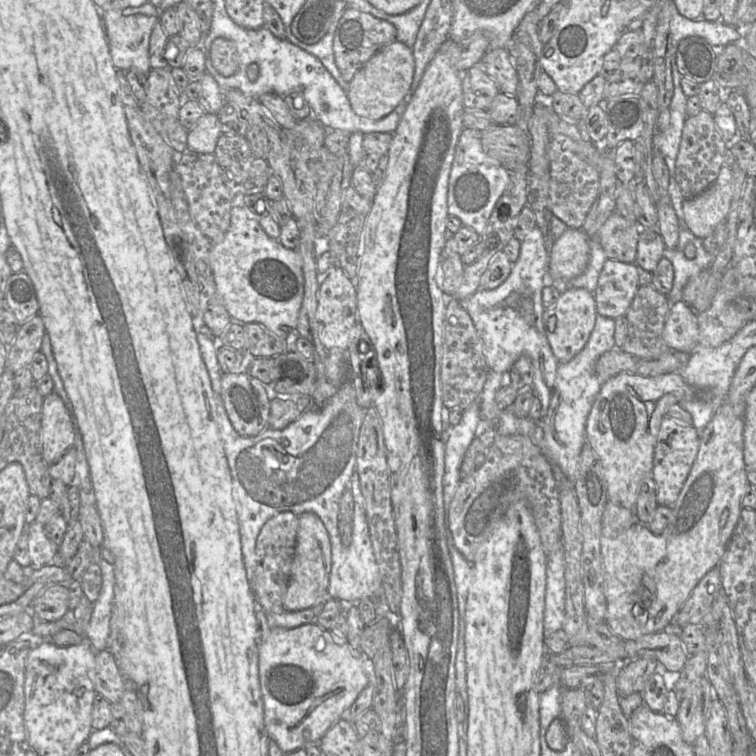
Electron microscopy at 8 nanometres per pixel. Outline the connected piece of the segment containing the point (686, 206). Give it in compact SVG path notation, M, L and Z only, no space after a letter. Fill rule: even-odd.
M723 165L713 184L682 204L684 223L698 238L704 239L726 219L733 195L731 170Z

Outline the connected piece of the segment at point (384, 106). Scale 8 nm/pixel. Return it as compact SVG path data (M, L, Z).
M395 40L370 58L348 83L347 98L354 113L379 120L390 114L410 91L415 70L412 49Z

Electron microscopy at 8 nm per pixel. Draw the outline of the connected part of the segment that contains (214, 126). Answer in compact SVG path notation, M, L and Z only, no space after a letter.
M205 112L195 126L188 130L186 151L213 154L221 134L217 114Z

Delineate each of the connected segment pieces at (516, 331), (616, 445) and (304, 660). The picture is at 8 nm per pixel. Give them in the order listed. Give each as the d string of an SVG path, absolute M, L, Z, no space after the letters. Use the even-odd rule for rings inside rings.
M539 228L532 229L525 239L520 242L520 253L517 261L512 264L508 278L497 288L492 290L479 289L463 303L468 315L471 317L479 340L482 352L490 371L507 374L514 363L522 355L527 355L532 361L533 383L532 392L541 402L542 417L547 413L554 391L559 361L554 356L548 342L544 324L542 304L542 289L548 281L549 253L545 247L545 240Z
M620 373L602 384L587 418L586 437L600 459L608 500L634 509L640 483L652 476L657 435L667 410L671 405L692 397L707 398L708 394L694 390L680 373L656 377Z
M315 622L295 628L272 627L268 637L259 644L259 683L266 732L269 738L277 743L282 752L288 754L292 751L319 743L327 730L341 719L343 712L355 702L359 694L368 686L369 668L366 666L366 657L360 650L351 648L348 643L335 643L333 637L331 637L330 631L323 629Z

